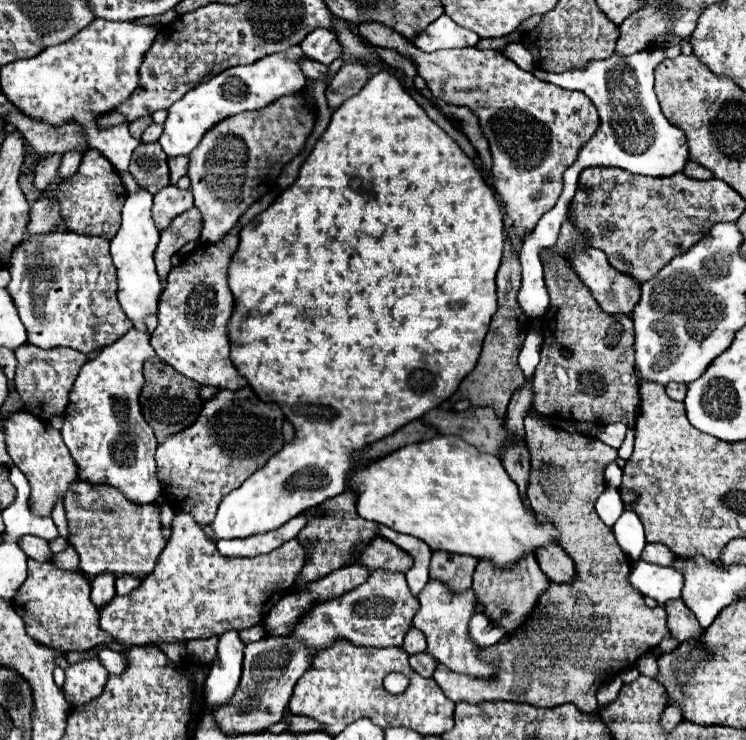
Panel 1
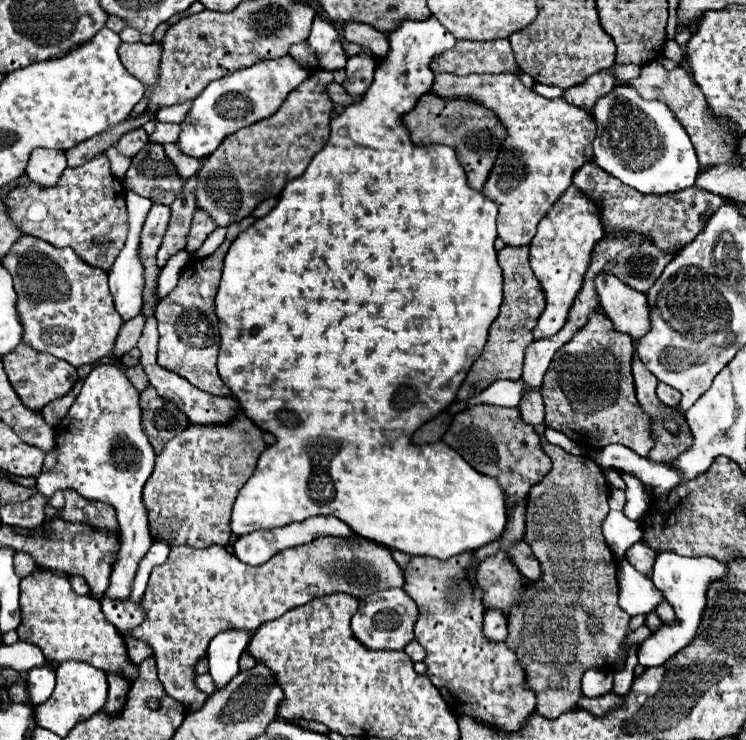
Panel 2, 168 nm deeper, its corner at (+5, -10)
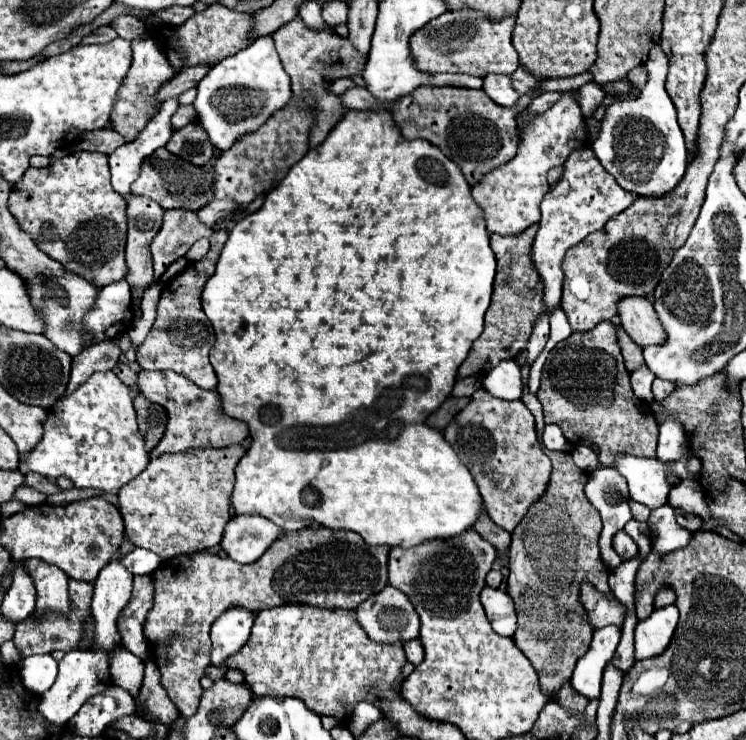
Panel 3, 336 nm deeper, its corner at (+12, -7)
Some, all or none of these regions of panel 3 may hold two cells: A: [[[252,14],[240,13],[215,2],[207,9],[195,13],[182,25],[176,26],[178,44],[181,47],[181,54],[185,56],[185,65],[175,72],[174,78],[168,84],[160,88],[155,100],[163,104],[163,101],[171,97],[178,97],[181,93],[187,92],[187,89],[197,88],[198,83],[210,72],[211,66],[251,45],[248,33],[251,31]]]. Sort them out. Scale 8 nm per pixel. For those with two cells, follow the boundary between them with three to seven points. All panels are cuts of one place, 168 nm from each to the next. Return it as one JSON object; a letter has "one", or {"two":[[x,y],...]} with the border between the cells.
{"A":{"two":[[210,66],[205,63],[185,66],[183,68]]}}

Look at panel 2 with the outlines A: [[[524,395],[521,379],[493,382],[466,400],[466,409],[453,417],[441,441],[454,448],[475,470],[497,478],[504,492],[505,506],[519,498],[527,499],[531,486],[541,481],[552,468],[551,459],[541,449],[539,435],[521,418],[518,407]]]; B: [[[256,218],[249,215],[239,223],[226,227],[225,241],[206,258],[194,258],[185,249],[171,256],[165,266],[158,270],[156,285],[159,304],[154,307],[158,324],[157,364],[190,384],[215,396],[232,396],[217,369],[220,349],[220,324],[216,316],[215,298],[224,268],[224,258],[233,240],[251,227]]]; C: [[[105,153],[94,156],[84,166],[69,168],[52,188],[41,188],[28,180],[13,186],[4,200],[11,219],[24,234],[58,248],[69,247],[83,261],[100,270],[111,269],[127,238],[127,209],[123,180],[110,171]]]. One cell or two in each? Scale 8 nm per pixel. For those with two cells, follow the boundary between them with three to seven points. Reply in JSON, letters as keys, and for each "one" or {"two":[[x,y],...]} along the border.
{"A":{"two":[[517,407],[484,403],[473,405],[466,409]]},"B":{"two":[[193,257],[182,268],[173,289],[160,300]]},"C":"one"}

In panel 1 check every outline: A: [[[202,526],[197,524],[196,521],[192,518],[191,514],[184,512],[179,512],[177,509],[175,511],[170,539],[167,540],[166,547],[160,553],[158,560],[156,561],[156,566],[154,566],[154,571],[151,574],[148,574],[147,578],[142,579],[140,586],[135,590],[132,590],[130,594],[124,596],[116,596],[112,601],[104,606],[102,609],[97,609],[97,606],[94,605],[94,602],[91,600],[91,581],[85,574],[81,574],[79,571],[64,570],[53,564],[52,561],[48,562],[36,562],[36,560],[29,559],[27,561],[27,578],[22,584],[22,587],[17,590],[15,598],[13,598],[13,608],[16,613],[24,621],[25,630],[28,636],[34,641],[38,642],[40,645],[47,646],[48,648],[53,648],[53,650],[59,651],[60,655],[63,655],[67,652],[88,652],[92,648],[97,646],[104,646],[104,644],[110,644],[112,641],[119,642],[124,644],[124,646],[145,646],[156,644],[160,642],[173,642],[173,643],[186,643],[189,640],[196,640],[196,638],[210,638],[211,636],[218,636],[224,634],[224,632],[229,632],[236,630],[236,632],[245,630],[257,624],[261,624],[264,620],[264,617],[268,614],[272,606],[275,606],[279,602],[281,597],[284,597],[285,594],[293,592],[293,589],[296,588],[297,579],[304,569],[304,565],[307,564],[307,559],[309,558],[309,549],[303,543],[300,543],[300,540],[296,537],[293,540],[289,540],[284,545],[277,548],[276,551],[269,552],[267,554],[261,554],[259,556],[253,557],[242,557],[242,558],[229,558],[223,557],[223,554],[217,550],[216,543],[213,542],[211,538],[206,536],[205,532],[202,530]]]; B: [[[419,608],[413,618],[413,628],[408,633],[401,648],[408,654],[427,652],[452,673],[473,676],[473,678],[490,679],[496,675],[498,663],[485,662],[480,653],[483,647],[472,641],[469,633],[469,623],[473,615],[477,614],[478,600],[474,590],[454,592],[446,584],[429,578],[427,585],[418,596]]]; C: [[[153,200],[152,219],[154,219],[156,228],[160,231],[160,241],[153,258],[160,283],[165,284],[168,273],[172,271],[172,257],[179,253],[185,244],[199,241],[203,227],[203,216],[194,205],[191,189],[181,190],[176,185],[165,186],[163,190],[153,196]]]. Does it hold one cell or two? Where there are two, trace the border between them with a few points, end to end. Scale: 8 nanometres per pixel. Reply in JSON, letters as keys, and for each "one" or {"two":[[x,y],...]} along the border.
{"A":{"two":[[101,609],[99,611],[99,626],[113,640]]},"B":{"two":[[413,627],[425,638],[425,651]]},"C":{"two":[[195,205],[176,215],[162,233]]}}

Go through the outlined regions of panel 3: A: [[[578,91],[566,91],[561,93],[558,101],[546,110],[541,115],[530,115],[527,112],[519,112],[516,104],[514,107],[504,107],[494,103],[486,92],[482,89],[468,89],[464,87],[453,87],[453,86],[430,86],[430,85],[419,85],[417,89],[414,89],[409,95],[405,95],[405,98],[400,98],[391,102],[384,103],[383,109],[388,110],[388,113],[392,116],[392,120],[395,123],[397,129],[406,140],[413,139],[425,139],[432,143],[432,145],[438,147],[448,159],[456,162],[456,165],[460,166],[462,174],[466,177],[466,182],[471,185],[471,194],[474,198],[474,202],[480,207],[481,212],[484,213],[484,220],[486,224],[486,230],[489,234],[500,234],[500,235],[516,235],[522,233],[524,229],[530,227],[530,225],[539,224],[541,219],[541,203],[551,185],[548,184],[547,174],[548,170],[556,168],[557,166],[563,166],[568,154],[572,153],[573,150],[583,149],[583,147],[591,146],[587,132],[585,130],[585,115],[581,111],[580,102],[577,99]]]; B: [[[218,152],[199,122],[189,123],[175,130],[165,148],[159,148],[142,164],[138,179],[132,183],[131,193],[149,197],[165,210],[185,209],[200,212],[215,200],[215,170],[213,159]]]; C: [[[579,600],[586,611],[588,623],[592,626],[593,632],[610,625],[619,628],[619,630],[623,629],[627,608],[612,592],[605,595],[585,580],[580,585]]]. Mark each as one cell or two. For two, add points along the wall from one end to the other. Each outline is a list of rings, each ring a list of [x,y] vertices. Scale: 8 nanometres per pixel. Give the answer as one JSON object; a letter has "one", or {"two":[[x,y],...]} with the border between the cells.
{"A":{"two":[[517,112],[515,121],[520,138],[517,153],[471,186]]},"B":{"two":[[165,148],[193,164],[204,165],[209,162],[211,163]]},"C":"one"}

